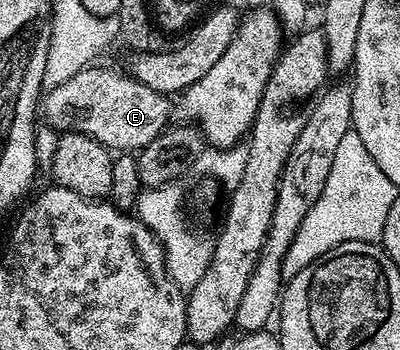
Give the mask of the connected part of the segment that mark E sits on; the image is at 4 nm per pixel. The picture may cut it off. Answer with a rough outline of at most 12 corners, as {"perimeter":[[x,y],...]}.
{"perimeter":[[84,68],[43,97],[60,134],[135,153],[169,97],[127,71]]}

